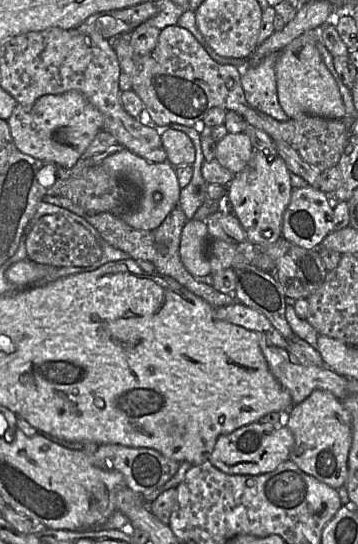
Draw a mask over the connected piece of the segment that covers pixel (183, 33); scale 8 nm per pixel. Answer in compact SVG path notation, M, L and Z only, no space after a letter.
M178 25L161 30L154 50L146 56L136 54L128 36L112 41L121 72L132 82L134 91L144 104L145 120L162 130L170 124L199 127L208 111L218 107L234 111L265 131L275 142L292 142L295 136L293 120L278 121L249 105L241 85L242 69L231 64L219 64L206 52L187 29Z

